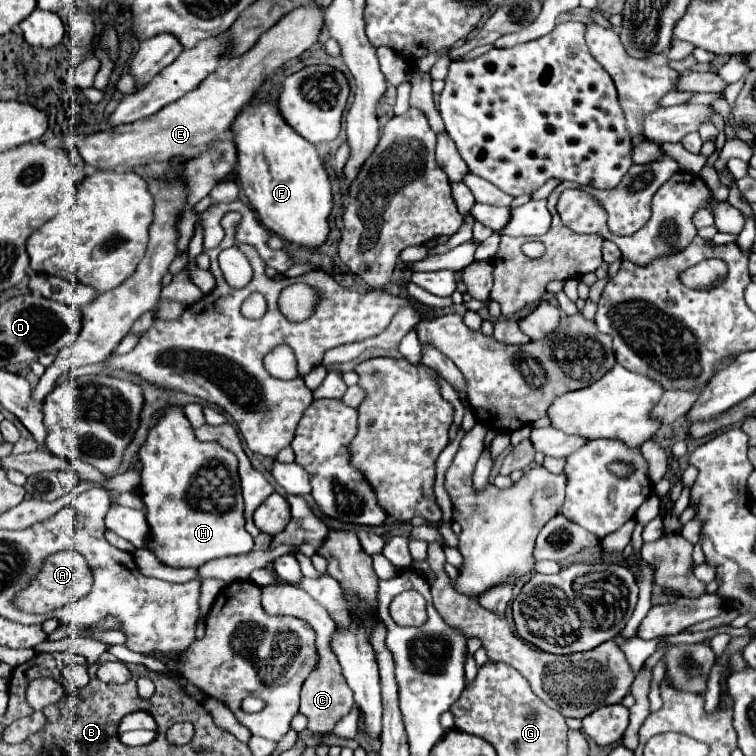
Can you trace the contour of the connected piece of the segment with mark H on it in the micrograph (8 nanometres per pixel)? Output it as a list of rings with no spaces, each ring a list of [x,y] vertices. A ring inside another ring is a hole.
[[[167,407],[165,417],[161,417],[157,427],[149,431],[145,445],[139,449],[139,459],[143,461],[141,497],[149,523],[147,549],[153,551],[153,555],[161,563],[171,567],[201,567],[211,559],[241,555],[253,549],[253,537],[245,531],[243,497],[235,455],[219,447],[219,443],[197,441],[193,435],[193,427],[191,423],[187,423],[181,407]]]

